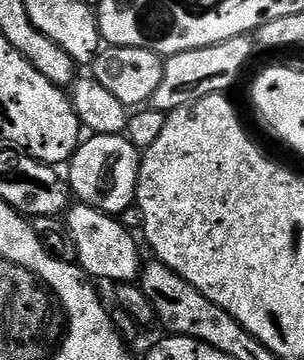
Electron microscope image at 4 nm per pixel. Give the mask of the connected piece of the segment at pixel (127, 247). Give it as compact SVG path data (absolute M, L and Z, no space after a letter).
M77 203L64 214L63 220L71 239L75 239L76 264L90 278L98 282L113 281L112 283L133 283L138 280L143 260L141 261L141 253L137 250L137 241L130 230L121 226L116 216L101 213L90 205Z

